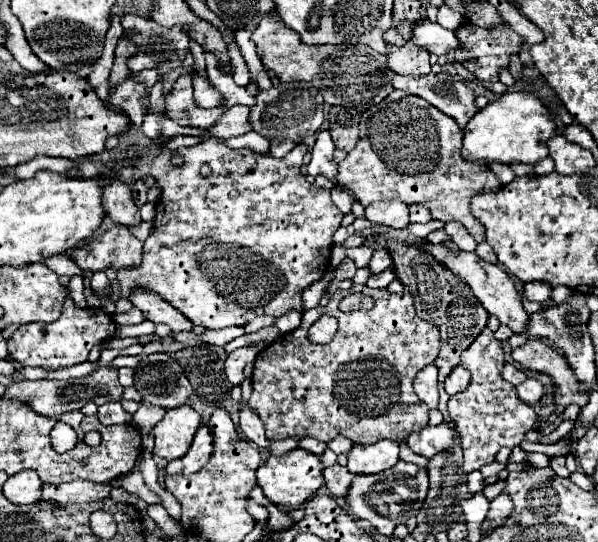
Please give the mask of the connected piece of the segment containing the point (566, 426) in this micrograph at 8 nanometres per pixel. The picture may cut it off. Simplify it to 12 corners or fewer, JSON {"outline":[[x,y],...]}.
{"outline":[[563,420],[550,435],[544,435],[540,443],[559,441],[575,427],[575,421]]}

